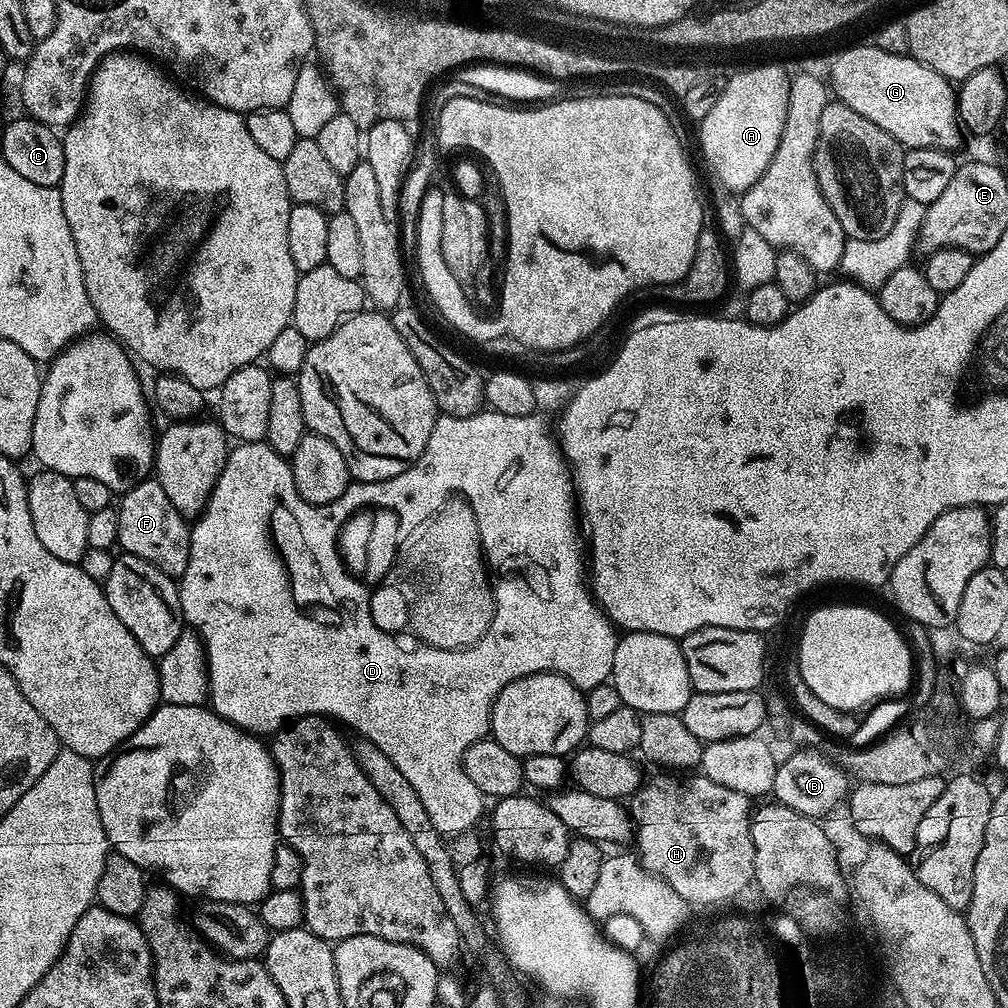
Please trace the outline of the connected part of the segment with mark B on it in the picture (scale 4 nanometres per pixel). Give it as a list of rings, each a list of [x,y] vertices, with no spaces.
[[[796,750],[776,766],[771,795],[775,803],[784,804],[803,816],[824,818],[835,813],[850,792],[850,777],[839,763],[827,760],[820,750]]]

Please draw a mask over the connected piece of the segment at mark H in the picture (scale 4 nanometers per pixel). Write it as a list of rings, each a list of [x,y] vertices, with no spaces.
[[[676,774],[660,775],[664,776],[641,783],[628,804],[634,827],[634,850],[640,864],[666,881],[690,906],[718,904],[736,897],[753,883],[756,875],[749,797],[714,783],[702,774],[692,774],[696,776],[690,778]]]

